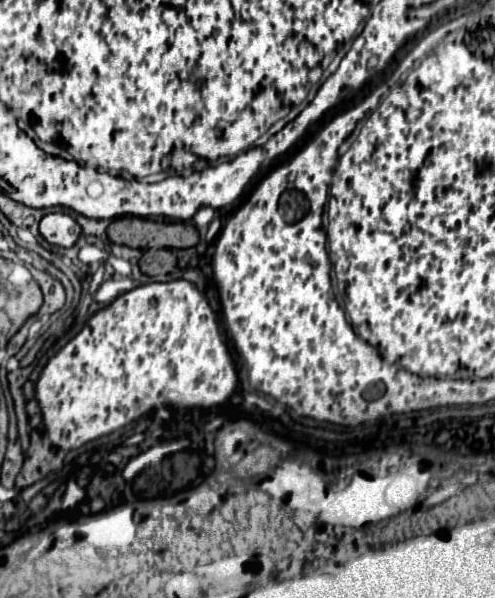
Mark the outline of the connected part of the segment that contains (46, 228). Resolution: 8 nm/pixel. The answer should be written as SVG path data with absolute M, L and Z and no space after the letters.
M48 213L40 221L40 235L58 247L72 247L80 237L80 225L64 213Z

